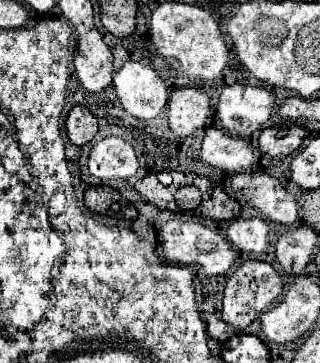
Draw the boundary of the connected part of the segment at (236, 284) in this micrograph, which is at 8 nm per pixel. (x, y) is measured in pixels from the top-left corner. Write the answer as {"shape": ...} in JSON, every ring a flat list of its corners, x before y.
{"shape":[[246,260,242,262,232,276,226,282,224,288,224,308,222,308,222,320,238,330,252,324,268,306,278,298,282,292,282,278,274,266,260,260]]}

